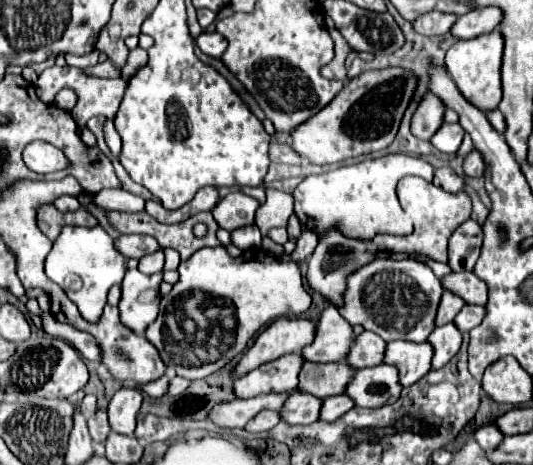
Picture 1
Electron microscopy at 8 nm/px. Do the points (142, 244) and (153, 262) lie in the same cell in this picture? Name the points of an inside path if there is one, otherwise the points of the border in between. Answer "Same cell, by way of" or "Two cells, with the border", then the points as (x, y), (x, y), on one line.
Two cells, with the border (139, 259), (142, 259), (145, 255), (148, 255), (149, 253), (154, 253), (155, 251), (158, 251), (160, 248)

